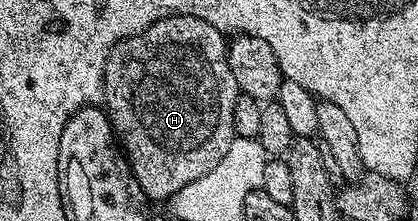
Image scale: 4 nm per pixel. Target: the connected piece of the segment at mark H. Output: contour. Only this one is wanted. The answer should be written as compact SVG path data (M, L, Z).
M168 16L138 36L120 40L105 63L103 107L113 134L150 201L176 197L183 186L204 181L208 172L221 164L235 141L235 102L238 98L235 74L231 74L226 33L211 22L194 16Z

